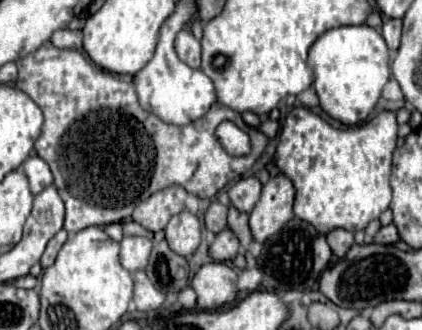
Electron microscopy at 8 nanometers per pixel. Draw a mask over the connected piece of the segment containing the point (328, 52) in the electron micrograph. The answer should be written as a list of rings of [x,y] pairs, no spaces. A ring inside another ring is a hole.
[[[339,26],[327,30],[309,50],[309,66],[315,74],[313,88],[319,96],[321,108],[335,120],[355,126],[365,122],[375,108],[383,86],[391,76],[389,50],[379,30],[361,26]]]

